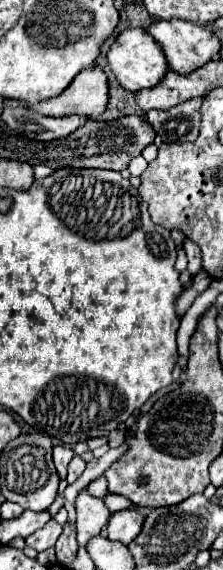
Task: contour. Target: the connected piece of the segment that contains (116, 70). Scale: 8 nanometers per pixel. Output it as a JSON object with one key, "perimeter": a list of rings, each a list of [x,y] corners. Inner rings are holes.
{"perimeter":[[[143,28],[123,30],[107,52],[107,64],[109,64],[111,72],[115,74],[117,82],[129,92],[137,92],[137,90],[143,90],[143,88],[153,88],[165,76],[165,70],[169,68],[167,62],[165,62],[161,46],[157,46],[153,42],[153,38]]]}

